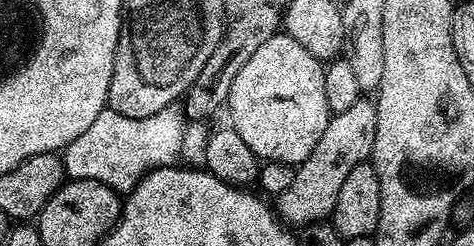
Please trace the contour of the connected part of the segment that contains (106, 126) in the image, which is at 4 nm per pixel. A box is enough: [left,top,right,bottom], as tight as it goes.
[63,104,186,194]

